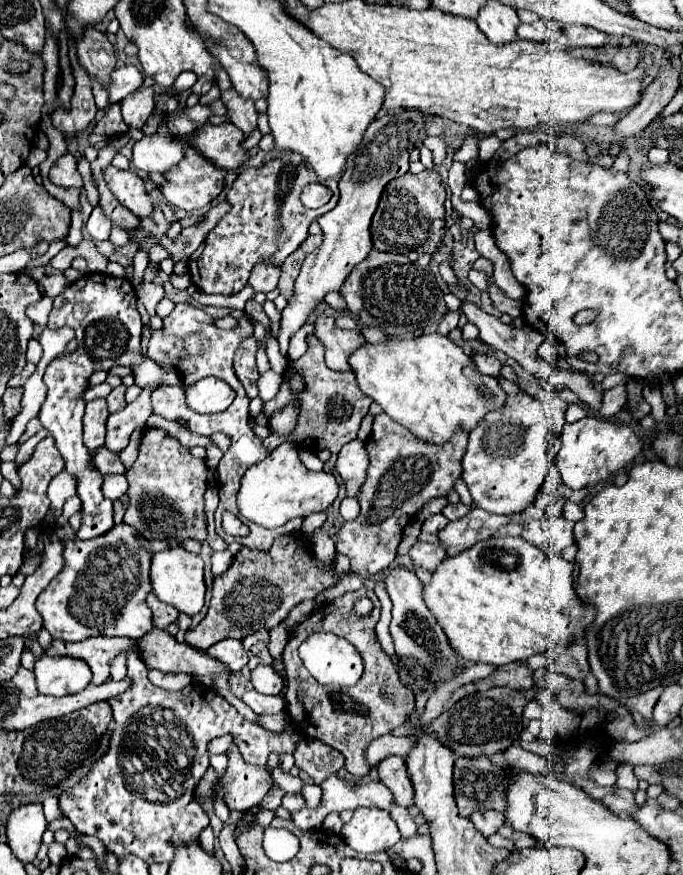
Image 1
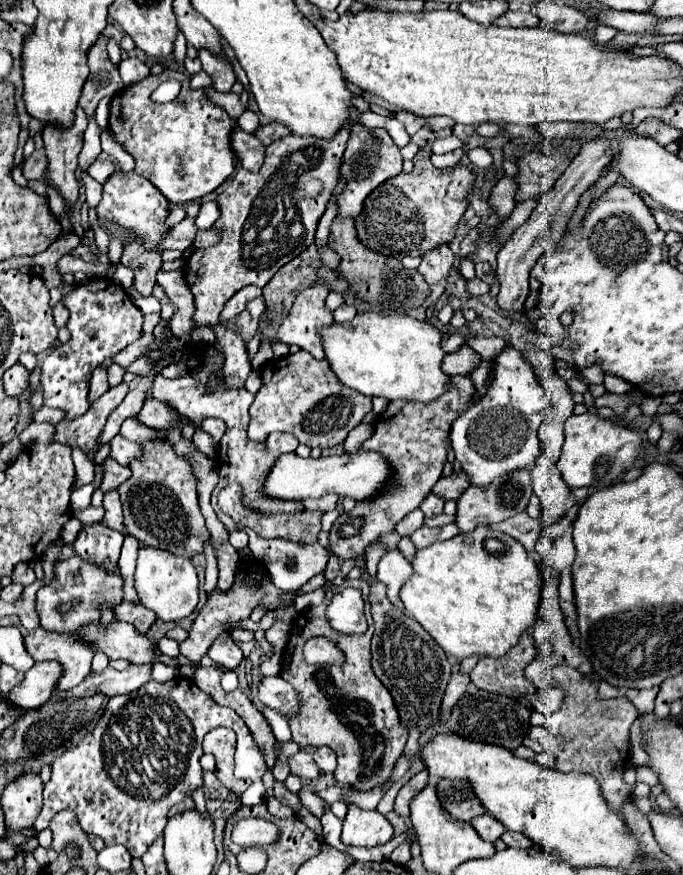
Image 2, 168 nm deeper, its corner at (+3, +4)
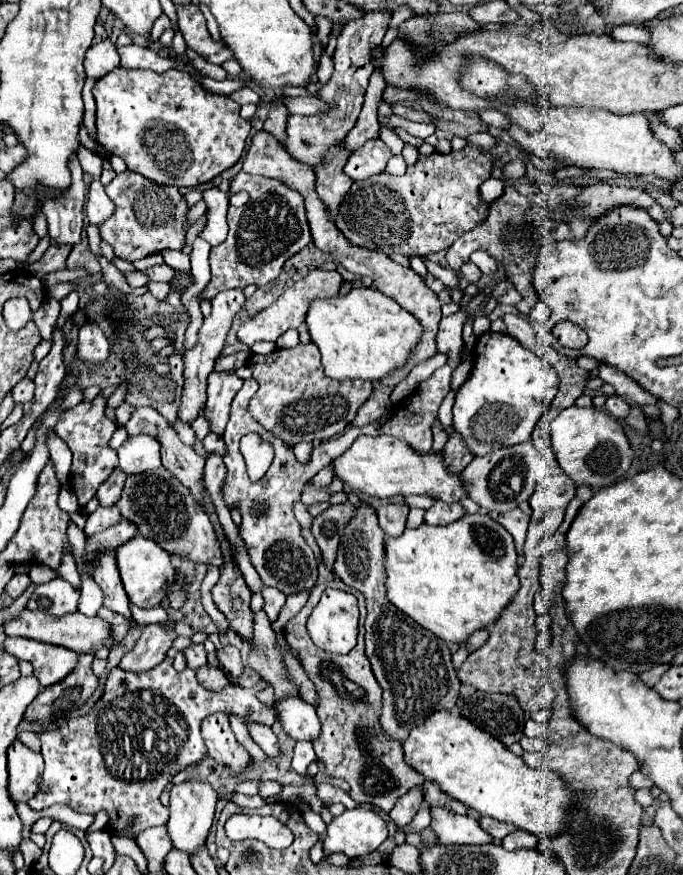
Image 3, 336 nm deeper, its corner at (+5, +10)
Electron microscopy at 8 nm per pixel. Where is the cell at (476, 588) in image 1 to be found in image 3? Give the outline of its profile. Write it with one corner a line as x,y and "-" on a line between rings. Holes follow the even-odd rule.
467,514
449,526
421,524
415,530
405,528
401,538
385,542
385,572
387,572
387,598
415,618
423,628
431,630
445,642
463,644
477,630
491,628
503,610
519,592
517,552
511,534
491,520
487,514

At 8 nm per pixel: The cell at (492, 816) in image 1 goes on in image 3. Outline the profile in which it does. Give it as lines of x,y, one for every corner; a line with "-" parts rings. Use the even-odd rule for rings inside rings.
479,816
479,824
481,824
481,828
489,834
489,836
493,836
493,838
505,838
511,830
515,830
515,826
511,826
511,824
505,824
505,822
499,822
499,820
495,820
495,818
487,818
487,816

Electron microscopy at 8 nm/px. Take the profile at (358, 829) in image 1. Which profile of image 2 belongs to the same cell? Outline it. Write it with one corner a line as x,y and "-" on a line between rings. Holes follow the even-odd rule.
349,806
347,818
343,820
341,842
345,846
365,846
373,848
385,844
393,836
393,826
377,810
359,810

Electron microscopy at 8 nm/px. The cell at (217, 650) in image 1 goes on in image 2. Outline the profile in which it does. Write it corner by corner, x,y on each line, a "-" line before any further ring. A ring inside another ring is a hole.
223,632
221,636
217,636
217,640
213,642
213,646
209,648
209,658
215,664
219,664
219,666
223,666
227,670
235,670
241,664
241,660
243,660
243,652
231,640
231,636
227,632

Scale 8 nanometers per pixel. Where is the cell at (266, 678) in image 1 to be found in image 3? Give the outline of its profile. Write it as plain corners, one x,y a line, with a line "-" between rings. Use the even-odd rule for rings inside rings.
285,694
281,700
273,702
273,708
277,710
283,730
293,740
311,740
315,734
319,734
319,718
315,714
315,708
303,698

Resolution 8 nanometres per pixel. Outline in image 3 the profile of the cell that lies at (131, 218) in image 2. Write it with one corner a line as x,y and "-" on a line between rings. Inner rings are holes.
125,170
105,186
105,192
113,200
115,212
111,214
111,218
99,224
99,234
103,242
113,246
115,256
133,262
155,252
183,248
185,244
183,224
185,224
187,204
177,188
159,186
157,182
151,182
137,172

